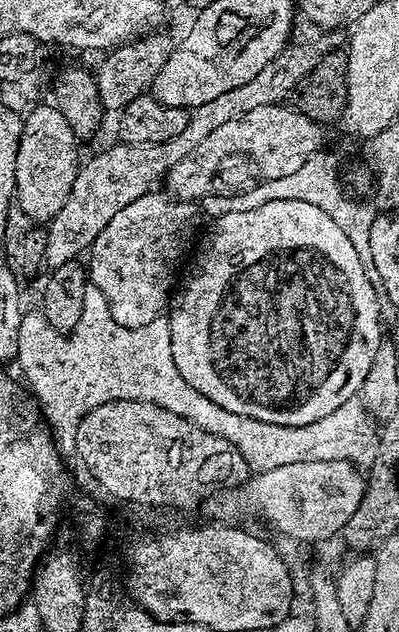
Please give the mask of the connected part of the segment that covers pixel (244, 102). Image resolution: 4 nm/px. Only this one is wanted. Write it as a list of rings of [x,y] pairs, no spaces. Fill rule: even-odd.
[[[297,42],[291,43],[283,52],[276,54],[276,58],[272,58],[272,62],[268,62],[268,66],[264,66],[264,70],[260,70],[260,74],[256,74],[256,78],[252,78],[252,82],[244,82],[244,86],[236,86],[236,90],[228,90],[228,94],[220,94],[218,97],[212,98],[212,102],[204,102],[204,106],[193,109],[188,118],[188,126],[184,126],[184,131],[181,134],[176,134],[176,138],[168,138],[168,142],[156,142],[148,146],[114,142],[111,148],[96,153],[87,164],[85,161],[79,167],[76,182],[72,182],[72,194],[68,194],[64,206],[60,206],[60,211],[48,222],[45,267],[53,270],[64,266],[64,262],[78,260],[81,257],[81,252],[82,255],[89,253],[100,234],[100,230],[104,230],[104,226],[108,226],[108,222],[112,222],[112,218],[116,218],[116,214],[120,214],[120,210],[124,210],[124,206],[129,206],[131,202],[136,202],[136,198],[151,191],[157,185],[154,184],[157,180],[158,183],[165,181],[172,166],[176,166],[176,162],[180,162],[180,158],[188,158],[188,154],[192,154],[192,150],[196,150],[196,146],[200,146],[200,142],[204,142],[204,138],[208,138],[208,134],[212,134],[212,130],[248,114],[248,110],[257,110],[260,106],[283,103],[287,99],[285,96],[289,92],[291,95],[297,89],[298,80],[304,78],[304,74],[308,74],[308,70],[312,70],[313,65],[313,59],[308,58],[306,60],[305,46],[297,44]]]

